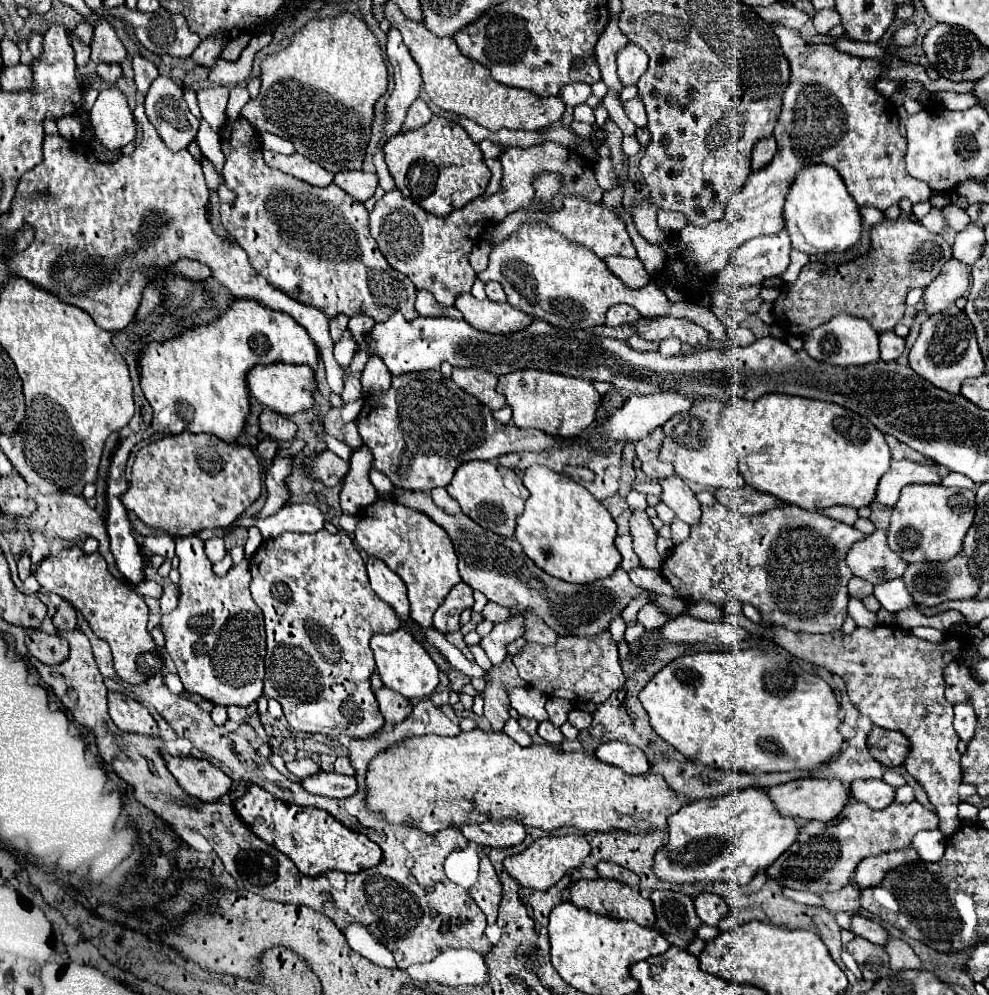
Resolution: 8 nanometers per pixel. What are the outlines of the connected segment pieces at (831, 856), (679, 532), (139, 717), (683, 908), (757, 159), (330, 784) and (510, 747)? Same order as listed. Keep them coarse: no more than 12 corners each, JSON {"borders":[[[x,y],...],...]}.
{"borders":[[[849,802],[767,868],[783,888],[849,884],[859,860],[937,828],[919,802]],[[679,518],[673,520],[673,544],[689,536],[689,526]],[[109,692],[109,716],[123,732],[157,736],[149,710]],[[655,890],[655,928],[685,950],[701,924],[693,900]],[[773,136],[759,140],[751,156],[753,172],[767,166],[775,156]],[[337,772],[305,778],[303,788],[327,798],[357,792],[357,780]],[[505,732],[377,754],[367,806],[435,834],[667,830],[655,774]]]}

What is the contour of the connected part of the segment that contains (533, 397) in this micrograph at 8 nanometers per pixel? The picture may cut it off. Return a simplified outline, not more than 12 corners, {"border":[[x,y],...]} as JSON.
{"border":[[499,376],[517,428],[573,440],[597,418],[583,378]]}

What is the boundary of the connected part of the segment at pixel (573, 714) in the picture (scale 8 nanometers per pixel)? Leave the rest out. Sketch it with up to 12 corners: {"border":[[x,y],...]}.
{"border":[[571,710],[569,722],[579,732],[591,726],[593,716],[583,710]]}

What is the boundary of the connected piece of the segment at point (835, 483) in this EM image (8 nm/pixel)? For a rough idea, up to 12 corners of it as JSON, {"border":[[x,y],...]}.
{"border":[[787,394],[725,404],[745,482],[803,510],[869,506],[883,432]]}

